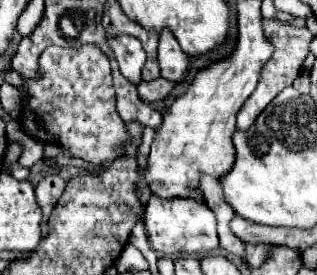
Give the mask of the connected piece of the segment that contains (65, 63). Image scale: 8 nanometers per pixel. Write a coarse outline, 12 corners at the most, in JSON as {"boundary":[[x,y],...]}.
{"boundary":[[48,46],[22,130],[94,166],[120,156],[110,60]]}

